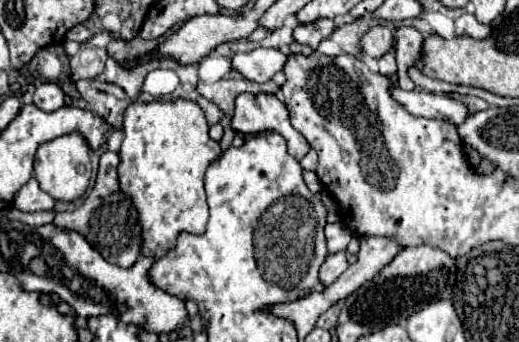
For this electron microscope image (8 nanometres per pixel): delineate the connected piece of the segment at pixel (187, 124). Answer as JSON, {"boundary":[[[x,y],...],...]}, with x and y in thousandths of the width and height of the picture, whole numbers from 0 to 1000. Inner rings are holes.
{"boundary":[[[299,292],[299,298],[256,298],[237,333],[237,421],[233,421],[233,480],[229,480],[229,544],[241,573],[252,579],[268,655],[272,655],[272,749],[306,760],[326,731],[337,725],[337,702],[349,678],[391,684],[403,602],[391,556],[395,497],[407,474],[422,468],[426,433],[422,415],[403,404],[403,363],[391,339],[391,322],[376,298],[360,292]]]}

